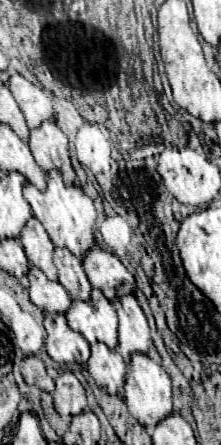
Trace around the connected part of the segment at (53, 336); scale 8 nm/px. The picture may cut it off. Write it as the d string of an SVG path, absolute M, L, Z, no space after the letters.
M44 312L44 328L48 332L46 352L50 354L52 360L64 362L64 364L70 364L70 362L86 364L90 356L88 340L66 324L64 314Z

